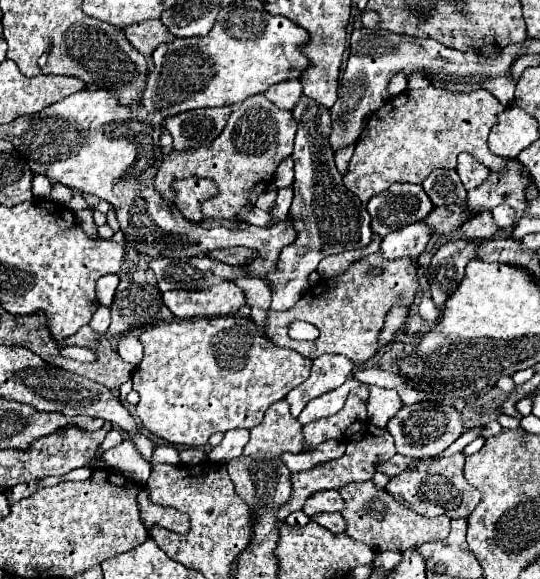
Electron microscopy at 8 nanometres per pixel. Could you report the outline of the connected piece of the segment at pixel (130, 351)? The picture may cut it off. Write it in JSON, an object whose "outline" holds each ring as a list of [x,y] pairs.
{"outline":[[[123,335],[119,337],[119,343],[117,343],[117,353],[131,365],[137,365],[143,357],[143,347],[139,343],[137,337],[131,337],[131,335]]]}

